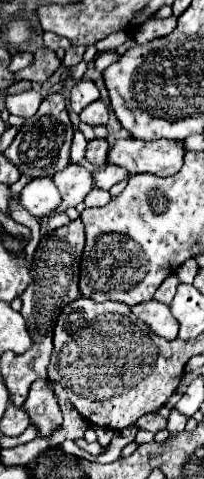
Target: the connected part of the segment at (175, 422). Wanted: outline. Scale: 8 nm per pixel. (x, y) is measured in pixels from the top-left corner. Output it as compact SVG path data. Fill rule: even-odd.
M174 407L174 409L170 411L170 417L168 417L168 431L170 431L170 435L174 435L174 433L178 433L178 431L184 431L186 421L188 421L188 417Z

